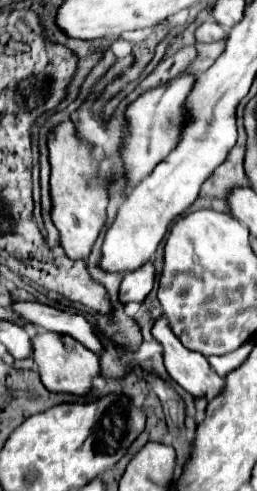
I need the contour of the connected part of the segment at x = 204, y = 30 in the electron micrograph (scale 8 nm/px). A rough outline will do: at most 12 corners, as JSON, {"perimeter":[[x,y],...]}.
{"perimeter":[[213,20],[195,30],[197,42],[217,42],[225,36]]}

